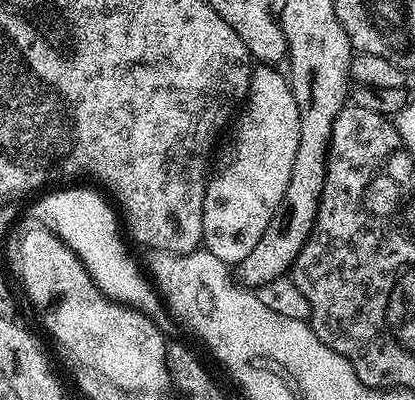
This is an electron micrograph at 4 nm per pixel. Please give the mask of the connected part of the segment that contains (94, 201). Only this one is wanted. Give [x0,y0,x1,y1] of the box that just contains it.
[33,188,173,331]

